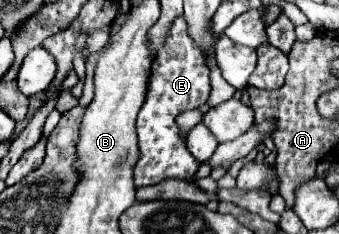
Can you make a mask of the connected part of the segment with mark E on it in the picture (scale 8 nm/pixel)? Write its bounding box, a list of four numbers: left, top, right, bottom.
[134,18,210,186]

